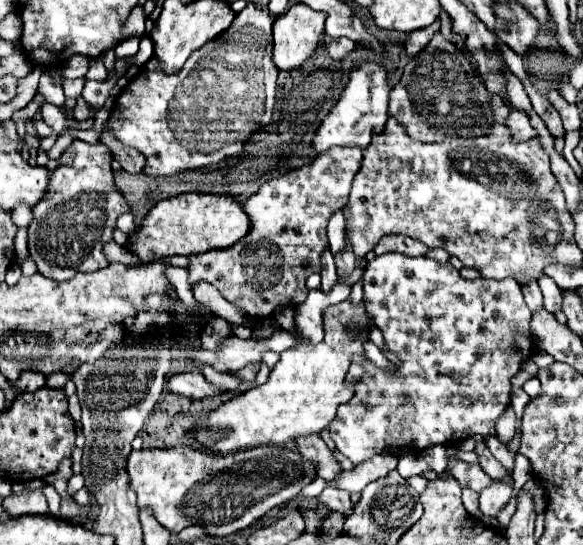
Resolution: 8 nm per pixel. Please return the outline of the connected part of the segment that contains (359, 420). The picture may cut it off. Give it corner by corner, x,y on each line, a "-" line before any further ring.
389,252
389,254
373,258
367,264
367,268
363,272
363,290
365,290
367,310
369,310
371,318
375,320
377,328
383,332
385,342
387,342
387,350
391,354
399,356
401,364
397,366
397,372
387,372
387,370
377,368
371,360
355,356
355,366
351,366
351,374
347,374
349,382
355,382
355,398
351,398
351,402
339,406
337,416
329,424
329,434
331,434
331,440
335,442
335,448
339,452
343,452
353,464
359,464
359,462
363,462
375,454
383,454
387,450
391,450
391,452
397,452
397,450
419,452
419,450
433,446
433,444
449,444
449,442
459,444
459,442
463,442
463,438
495,434
495,422
509,406
511,378
521,370
521,364
531,354
531,346
533,346
531,330
529,330
531,310
523,302
521,286
513,278
505,278
505,280
485,280
485,278
465,280
465,278
461,278
461,274
451,264
437,264
435,260
431,260
427,256
411,258
411,256
405,256
399,252

